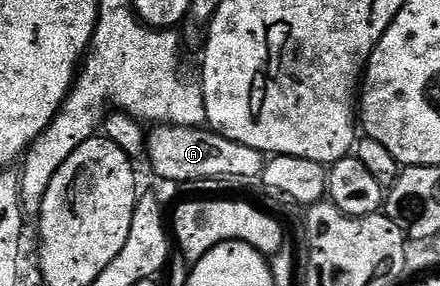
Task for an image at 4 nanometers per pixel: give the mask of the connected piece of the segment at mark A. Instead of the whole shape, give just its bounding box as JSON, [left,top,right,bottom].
[146,125,265,182]

